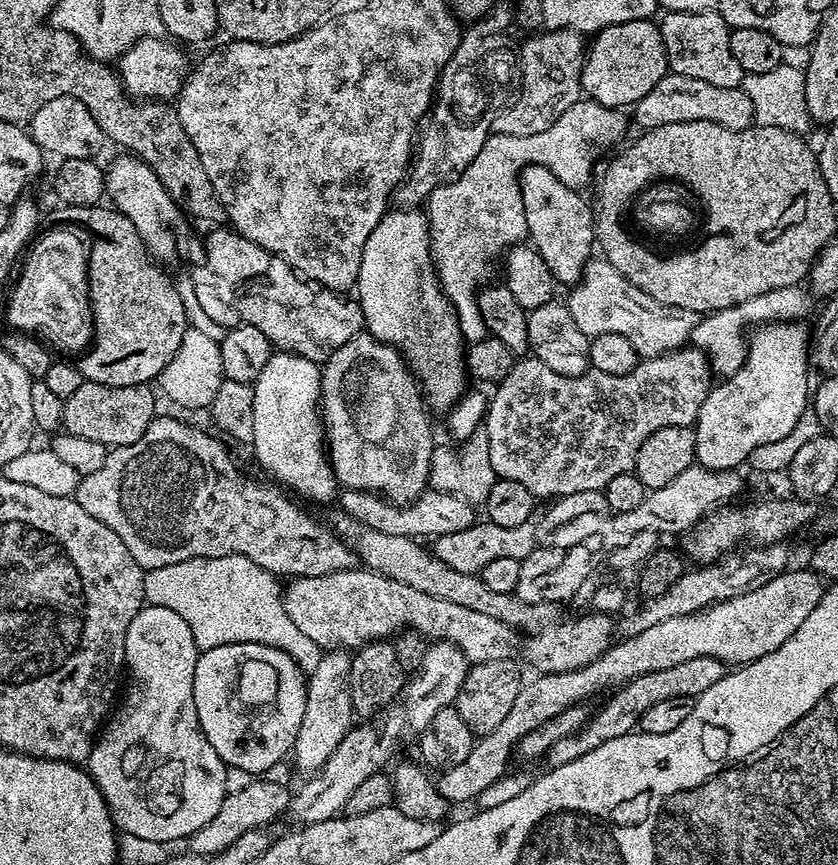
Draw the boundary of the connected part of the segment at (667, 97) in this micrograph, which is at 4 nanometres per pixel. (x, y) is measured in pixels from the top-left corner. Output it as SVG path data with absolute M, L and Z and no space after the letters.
M671 74L663 76L658 86L638 101L634 112L640 130L670 126L670 122L718 122L718 126L726 126L726 130L746 130L754 124L754 102L750 102L750 94L746 94L743 87L710 86L710 82L701 82L699 78Z

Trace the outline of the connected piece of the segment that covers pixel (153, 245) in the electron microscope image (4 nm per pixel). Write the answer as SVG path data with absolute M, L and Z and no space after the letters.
M120 154L112 165L106 168L106 196L111 207L117 208L130 222L142 238L149 252L157 261L172 260L176 256L176 227L180 224L182 209L176 199L164 189L158 174L139 156Z

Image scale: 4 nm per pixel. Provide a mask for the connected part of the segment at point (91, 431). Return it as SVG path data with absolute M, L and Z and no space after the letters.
M85 380L82 386L78 386L76 393L64 400L63 431L90 442L102 442L109 449L130 446L146 433L147 427L158 415L157 393L152 393L150 389L148 384L106 386Z

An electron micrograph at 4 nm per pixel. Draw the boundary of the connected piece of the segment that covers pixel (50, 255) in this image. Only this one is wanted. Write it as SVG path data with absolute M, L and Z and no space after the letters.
M70 228L49 229L31 243L25 253L22 272L11 290L6 302L6 325L11 331L34 334L42 330L41 335L51 345L66 352L85 351L92 343L95 332L93 330L93 310L89 301L88 282L88 246L79 237L77 231Z

